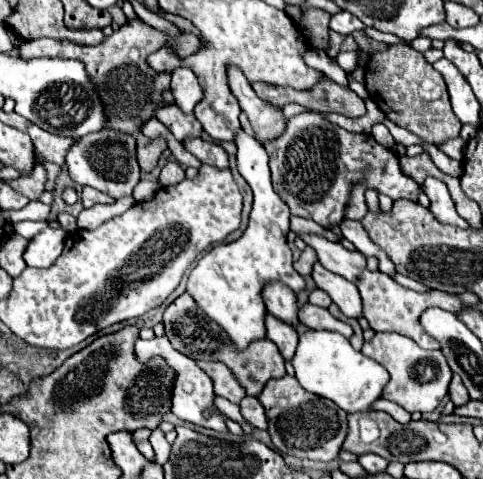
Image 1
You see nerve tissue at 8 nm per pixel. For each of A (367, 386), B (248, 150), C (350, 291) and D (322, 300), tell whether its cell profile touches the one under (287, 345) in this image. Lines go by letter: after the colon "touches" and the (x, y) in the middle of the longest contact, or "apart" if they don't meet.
A: touches (296, 347)
B: touches (265, 325)
C: apart
D: apart

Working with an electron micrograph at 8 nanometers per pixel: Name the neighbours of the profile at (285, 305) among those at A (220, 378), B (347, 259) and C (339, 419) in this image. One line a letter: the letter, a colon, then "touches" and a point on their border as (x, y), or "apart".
A: apart
B: apart
C: apart

